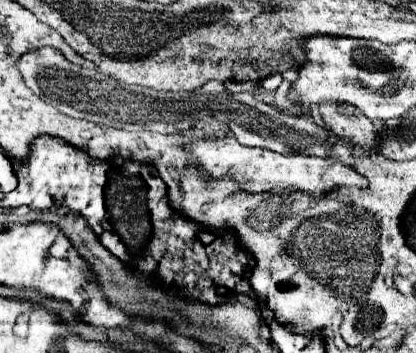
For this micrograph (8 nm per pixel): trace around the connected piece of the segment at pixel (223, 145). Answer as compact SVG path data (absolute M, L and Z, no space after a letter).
M234 136L216 138L216 140L202 140L186 146L192 160L196 160L204 174L212 178L220 178L224 172L234 172L236 180L242 182L242 188L250 192L270 190L272 186L282 186L282 190L302 190L306 194L314 194L316 198L332 192L340 186L356 186L366 188L366 180L352 168L344 166L334 160L324 158L310 158L310 156L284 156L264 148L248 148L238 144Z

